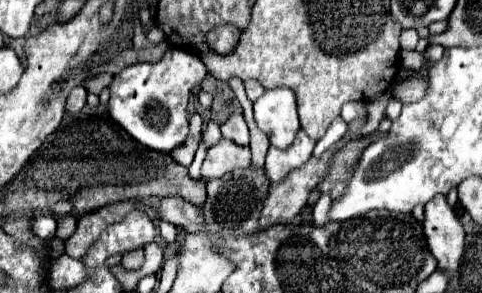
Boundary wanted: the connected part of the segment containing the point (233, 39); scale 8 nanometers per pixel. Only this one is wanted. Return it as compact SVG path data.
M223 25L207 33L207 41L213 47L213 51L217 51L219 55L227 55L227 53L233 53L239 41L239 31L233 25Z

